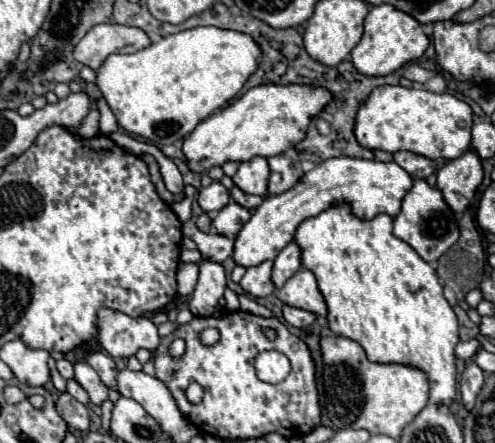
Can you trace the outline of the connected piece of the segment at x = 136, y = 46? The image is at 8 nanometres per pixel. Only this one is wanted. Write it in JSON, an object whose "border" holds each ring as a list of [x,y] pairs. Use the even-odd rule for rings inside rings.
{"border":[[[103,23],[87,31],[87,35],[73,49],[73,57],[91,69],[99,69],[111,53],[133,53],[149,45],[149,37],[137,27]]]}

